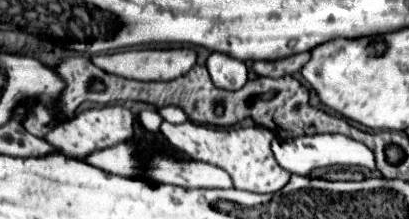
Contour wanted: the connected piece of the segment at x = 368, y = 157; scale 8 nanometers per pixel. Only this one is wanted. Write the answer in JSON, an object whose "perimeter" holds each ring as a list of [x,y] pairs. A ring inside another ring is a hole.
{"perimeter":[[[337,133],[303,135],[303,137],[291,137],[287,141],[283,141],[281,137],[275,137],[271,143],[271,149],[273,149],[277,163],[295,175],[309,175],[313,169],[331,167],[331,165],[343,165],[343,167],[355,165],[355,167],[375,169],[375,157],[363,143],[359,143],[351,137],[345,137],[345,135],[337,135]]]}

